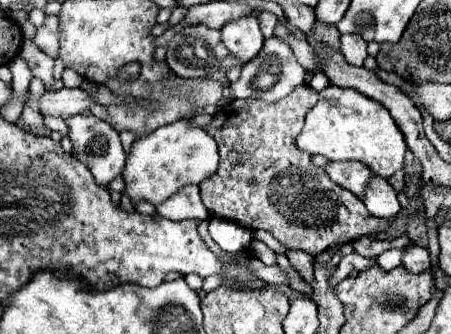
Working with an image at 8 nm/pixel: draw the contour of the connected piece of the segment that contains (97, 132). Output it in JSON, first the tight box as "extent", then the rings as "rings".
{"extent":[64,115,126,187],"rings":[[[72,115],[72,119],[64,119],[64,121],[70,129],[68,135],[70,135],[70,141],[74,145],[74,155],[90,169],[96,183],[106,187],[114,177],[118,177],[122,173],[124,161],[126,161],[126,153],[120,145],[120,137],[118,137],[116,129],[110,123],[106,123],[94,115],[90,115],[90,117]]]}

